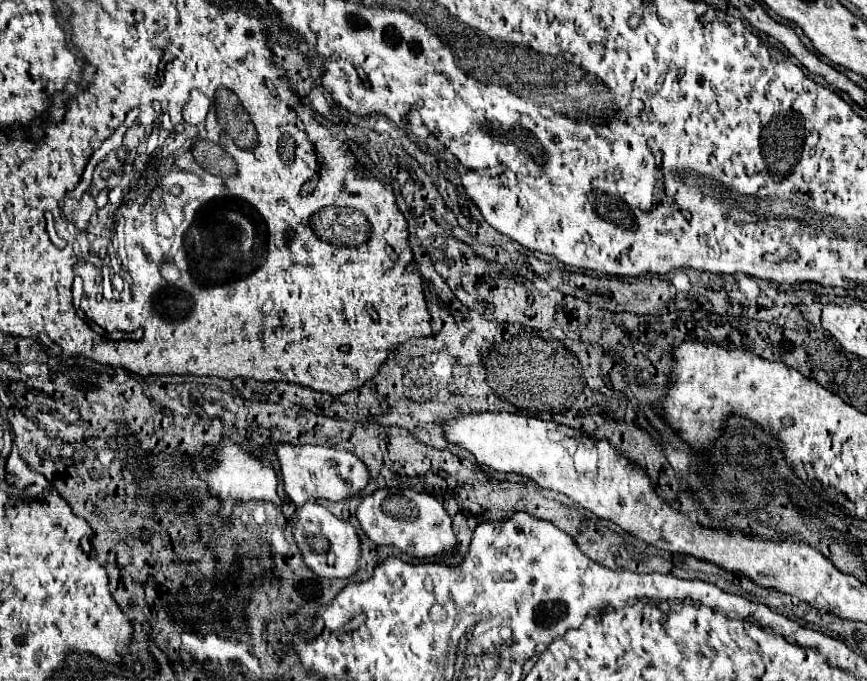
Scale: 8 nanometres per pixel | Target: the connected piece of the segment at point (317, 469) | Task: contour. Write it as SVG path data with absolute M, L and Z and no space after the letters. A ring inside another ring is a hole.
M279 444L275 450L279 462L281 462L281 474L285 482L287 496L297 504L303 506L309 500L331 500L331 502L343 502L353 496L357 496L371 480L371 474L363 460L359 460L355 454L327 448L327 446L291 446L291 444Z

